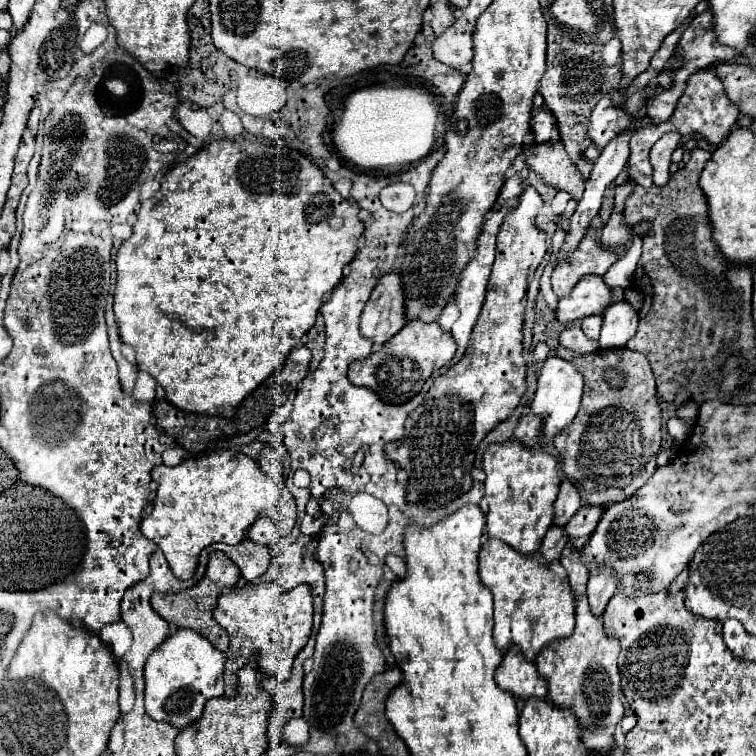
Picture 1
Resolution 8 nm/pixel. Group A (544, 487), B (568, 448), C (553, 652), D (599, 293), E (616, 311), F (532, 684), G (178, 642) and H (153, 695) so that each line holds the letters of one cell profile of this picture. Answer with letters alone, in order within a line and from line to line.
A
B
C
D
E
F
G H

